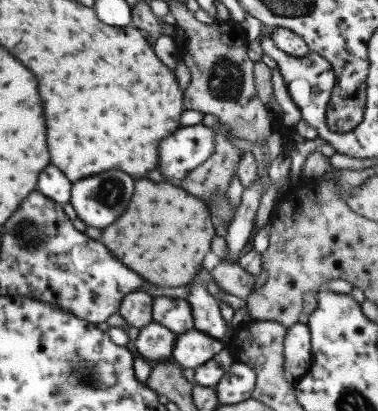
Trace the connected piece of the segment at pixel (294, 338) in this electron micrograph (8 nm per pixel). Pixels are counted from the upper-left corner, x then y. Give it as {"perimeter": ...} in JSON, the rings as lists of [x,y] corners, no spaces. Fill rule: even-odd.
{"perimeter":[[[295,323],[287,327],[284,338],[284,375],[291,383],[296,383],[311,366],[311,331],[307,324]]]}

